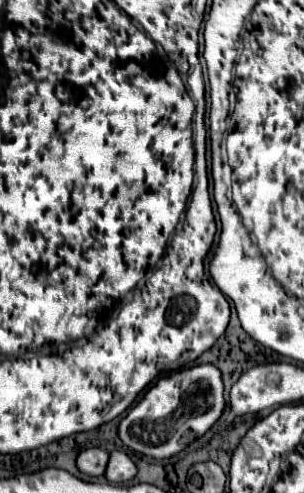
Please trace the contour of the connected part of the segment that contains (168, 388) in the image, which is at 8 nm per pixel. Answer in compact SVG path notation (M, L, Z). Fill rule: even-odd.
M202 363L160 377L142 397L142 401L132 407L130 413L120 421L118 433L128 449L146 457L166 459L178 455L190 445L190 441L196 441L206 431L210 431L214 423L222 417L224 407L226 399L222 373L218 367Z

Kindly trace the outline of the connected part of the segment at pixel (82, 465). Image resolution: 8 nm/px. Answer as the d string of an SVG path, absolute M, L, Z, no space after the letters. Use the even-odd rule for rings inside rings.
M92 447L92 449L84 449L78 455L78 469L82 473L88 473L92 477L102 477L106 473L106 465L108 465L110 453L106 449L100 447Z

